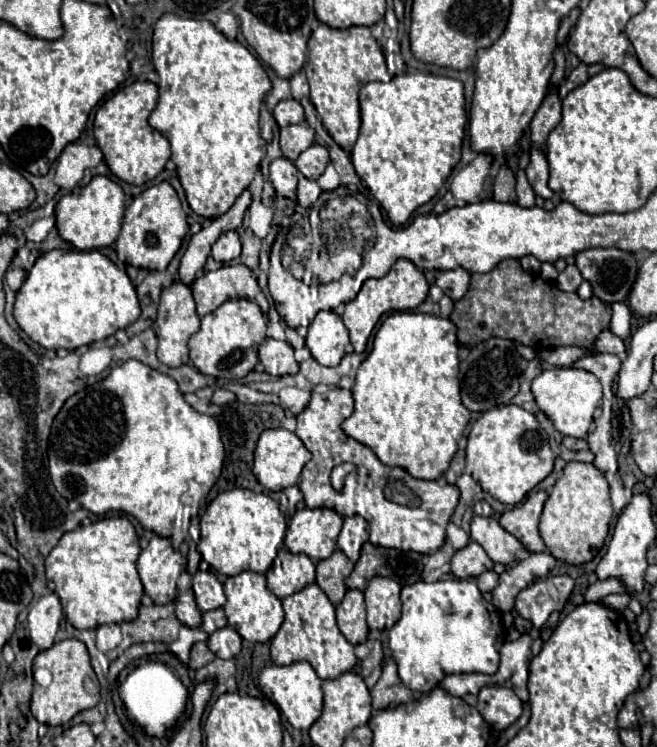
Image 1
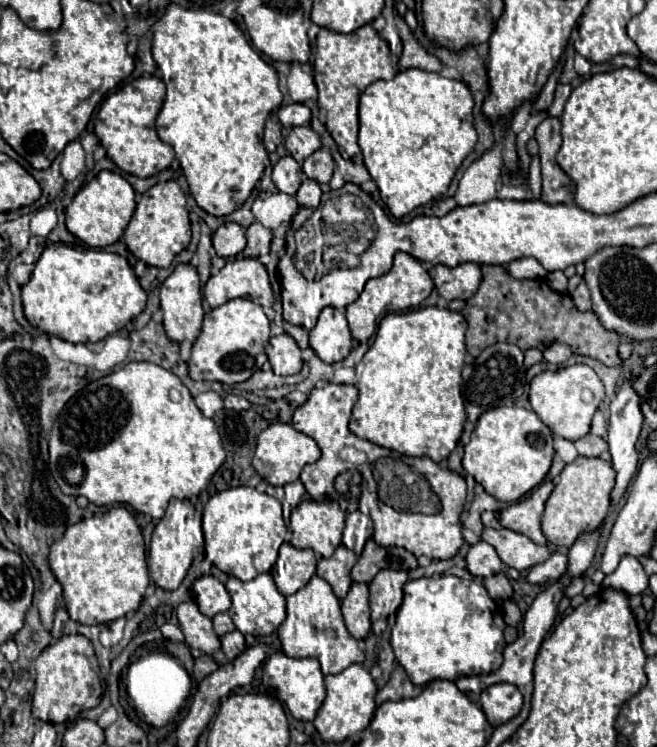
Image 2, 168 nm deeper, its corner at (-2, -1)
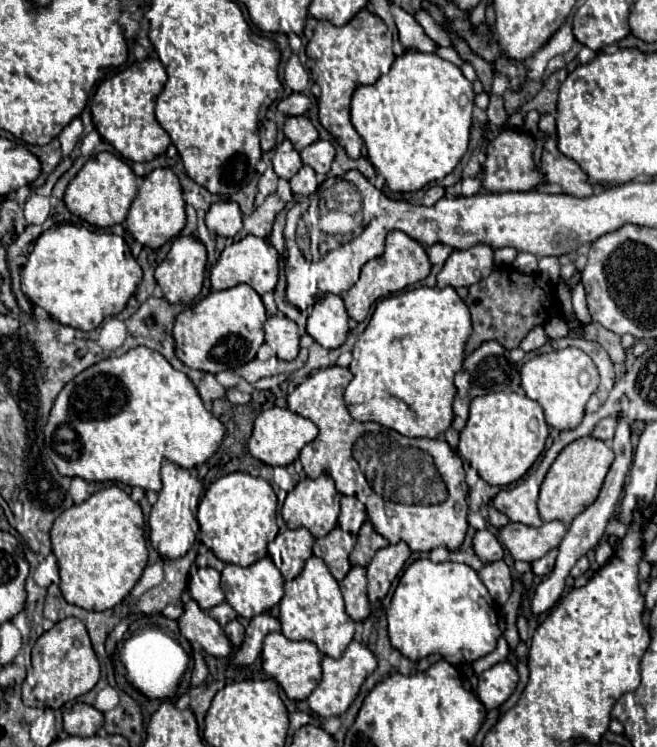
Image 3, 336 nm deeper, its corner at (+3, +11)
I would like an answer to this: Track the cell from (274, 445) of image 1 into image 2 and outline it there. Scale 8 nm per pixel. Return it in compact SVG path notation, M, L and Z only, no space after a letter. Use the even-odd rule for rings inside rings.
M276 422L276 424L268 426L266 430L262 430L260 436L258 436L254 468L272 486L284 486L284 484L296 482L298 476L300 476L300 472L302 472L302 468L306 464L316 462L318 458L320 458L320 450L318 450L316 442L310 436L294 430L290 424Z

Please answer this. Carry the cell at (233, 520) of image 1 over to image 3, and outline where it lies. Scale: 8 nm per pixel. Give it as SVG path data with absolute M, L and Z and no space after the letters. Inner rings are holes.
M233 472L215 480L197 509L201 542L223 562L249 566L267 554L267 544L277 536L277 496L271 484L245 472Z

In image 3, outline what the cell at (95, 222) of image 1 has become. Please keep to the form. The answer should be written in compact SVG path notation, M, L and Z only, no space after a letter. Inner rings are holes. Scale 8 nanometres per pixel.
M101 152L89 158L89 162L69 182L65 192L65 204L73 214L87 220L89 224L97 228L109 228L121 224L127 218L127 212L135 196L137 196L137 176L131 170L131 166L111 152Z

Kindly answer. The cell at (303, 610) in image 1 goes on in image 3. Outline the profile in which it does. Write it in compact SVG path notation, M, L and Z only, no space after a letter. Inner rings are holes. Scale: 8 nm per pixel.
M311 556L303 572L285 584L285 596L279 602L279 620L281 632L289 640L315 642L321 654L333 658L339 658L345 652L355 634L355 622L345 612L341 588L325 562L317 556Z

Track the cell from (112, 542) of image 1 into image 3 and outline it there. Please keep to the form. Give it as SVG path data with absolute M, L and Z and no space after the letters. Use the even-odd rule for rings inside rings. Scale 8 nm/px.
M115 484L97 490L83 504L65 510L51 528L63 598L69 604L97 612L119 604L133 590L147 566L143 524L141 506Z

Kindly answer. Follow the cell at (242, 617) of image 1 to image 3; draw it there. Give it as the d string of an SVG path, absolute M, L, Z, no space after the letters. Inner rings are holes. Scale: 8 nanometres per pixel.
M269 556L261 558L259 562L247 566L247 568L227 564L221 572L221 588L225 592L225 600L243 618L253 618L257 614L269 612L273 606L277 606L279 600L283 598L283 584L285 584L285 580Z

